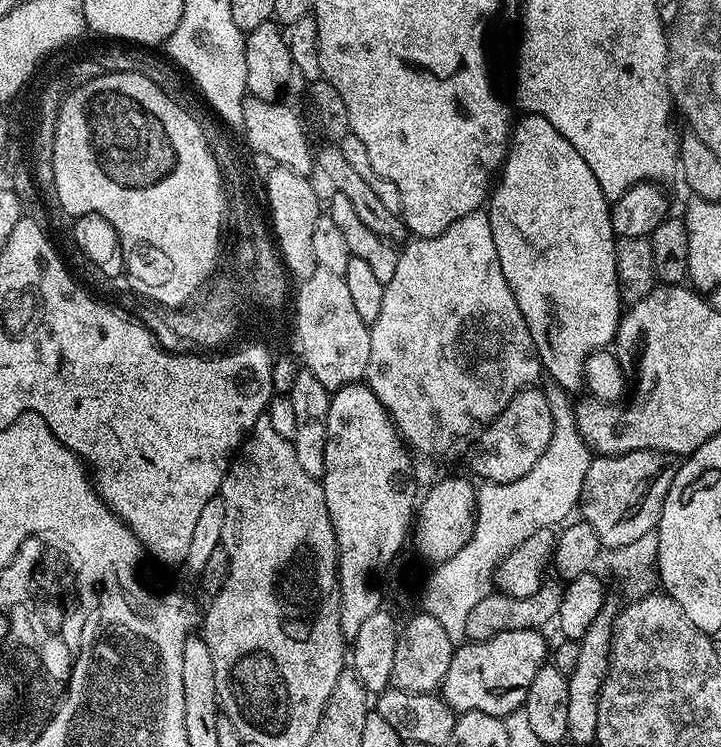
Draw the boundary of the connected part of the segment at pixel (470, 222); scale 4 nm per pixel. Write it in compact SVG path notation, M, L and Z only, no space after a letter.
M477 210L466 214L466 218L458 218L458 222L454 222L445 232L434 238L409 239L399 249L399 253L394 278L390 278L390 282L384 284L382 310L376 321L370 325L370 362L366 366L366 383L370 390L374 390L378 402L382 402L388 416L396 425L397 432L413 453L444 456L447 452L455 450L456 443L463 436L470 435L472 431L475 433L481 426L491 424L494 418L498 418L498 414L502 414L502 410L506 410L506 406L519 392L537 383L536 379L542 376L540 355L534 346L534 338L530 338L530 326L526 326L526 318L522 318L522 310L518 310L518 302L514 302L514 294L506 282L506 274L502 274L502 262L498 262L498 246L494 246L494 234L490 234L490 218L487 211Z

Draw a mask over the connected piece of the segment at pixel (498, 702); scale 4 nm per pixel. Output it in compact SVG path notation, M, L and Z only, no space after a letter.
M534 628L510 630L489 640L465 642L453 651L450 670L442 685L442 699L456 714L462 712L481 712L505 718L512 712L519 712L526 702L526 694L530 690L530 682L534 682L534 674L544 667L550 656L550 644L544 641L543 631Z

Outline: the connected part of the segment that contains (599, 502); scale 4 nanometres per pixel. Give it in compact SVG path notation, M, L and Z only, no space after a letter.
M634 450L633 452L627 452L621 456L601 456L597 455L590 462L590 470L586 470L586 478L584 479L584 485L582 486L582 494L580 495L580 503L578 505L579 511L582 513L582 519L586 521L590 526L594 526L594 530L598 534L601 545L605 549L611 550L614 548L626 548L629 544L638 544L645 539L644 535L651 533L653 529L660 523L660 511L664 505L664 499L666 494L670 490L670 482L674 482L674 474L678 467L677 457L673 456L671 452L655 452L654 450Z

